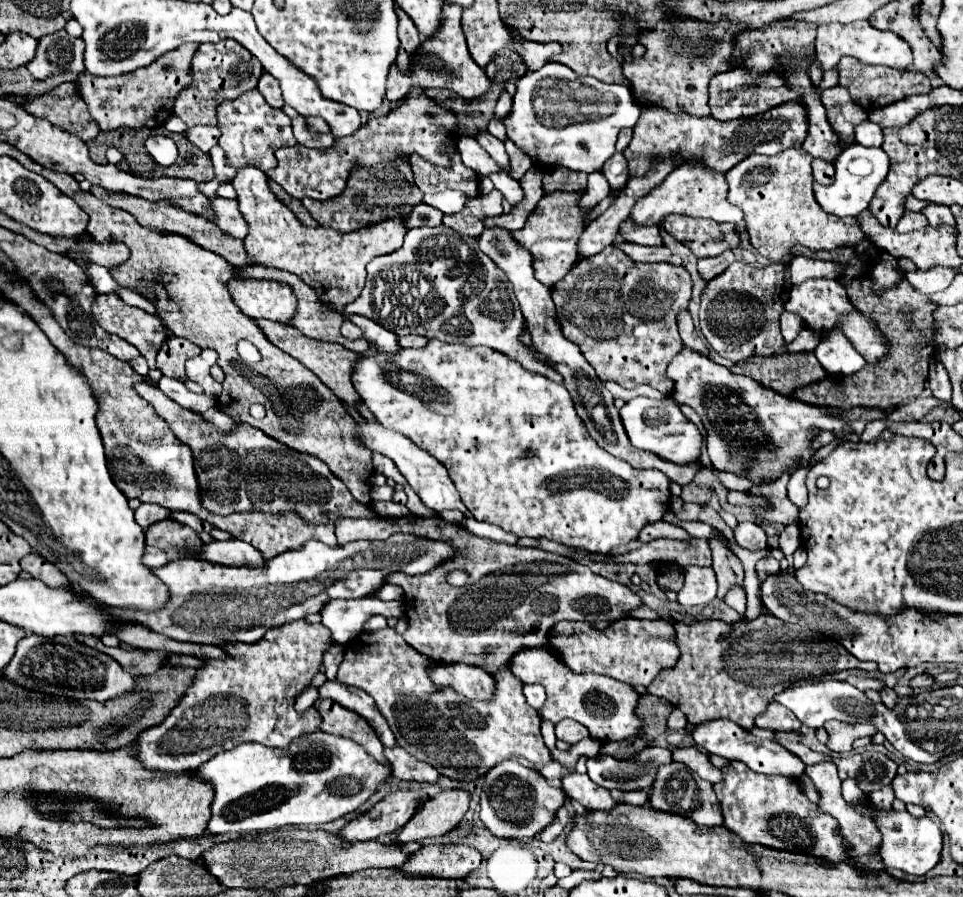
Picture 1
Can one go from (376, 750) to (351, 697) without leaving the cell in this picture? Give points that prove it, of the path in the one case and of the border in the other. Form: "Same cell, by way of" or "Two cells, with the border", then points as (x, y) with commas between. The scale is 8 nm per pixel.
Two cells, with the border (332, 700), (343, 708), (356, 712), (365, 720), (368, 720), (369, 724), (372, 724), (374, 731), (380, 736), (384, 747)

